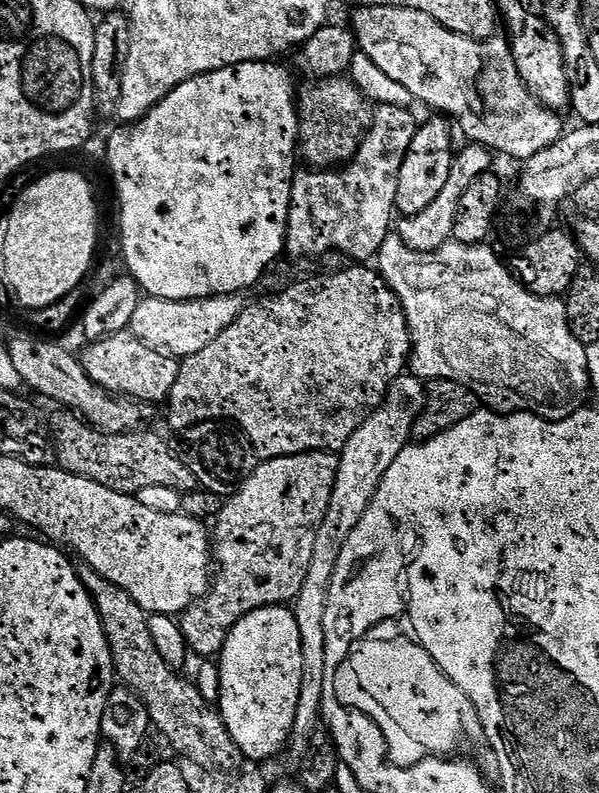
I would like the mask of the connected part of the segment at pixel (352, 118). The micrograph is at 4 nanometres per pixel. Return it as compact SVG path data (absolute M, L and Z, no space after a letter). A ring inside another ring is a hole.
M343 76L325 77L310 88L299 91L298 150L313 171L331 171L352 160L363 139L365 127L357 126L368 118L368 102L355 84ZM320 124L323 124L320 128Z

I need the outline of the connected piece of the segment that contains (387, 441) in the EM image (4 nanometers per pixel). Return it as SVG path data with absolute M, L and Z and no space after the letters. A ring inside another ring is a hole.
M412 374L397 376L395 382L388 387L388 393L382 403L367 416L362 426L339 449L330 504L311 533L299 594L290 606L290 618L299 647L310 645L315 636L317 638L323 633L325 598L340 549L364 517L365 510L375 496L386 470L393 465L394 459L411 439L415 429L415 415L424 408L428 397L428 390L425 390L423 384L425 383L419 377Z

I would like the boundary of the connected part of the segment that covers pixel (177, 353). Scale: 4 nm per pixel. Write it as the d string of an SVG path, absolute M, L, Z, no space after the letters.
M212 296L208 300L184 300L171 302L155 298L141 299L132 311L130 323L131 339L148 348L151 352L159 353L169 358L183 358L198 354L205 346L210 346L230 322L239 318L244 304L235 296Z

